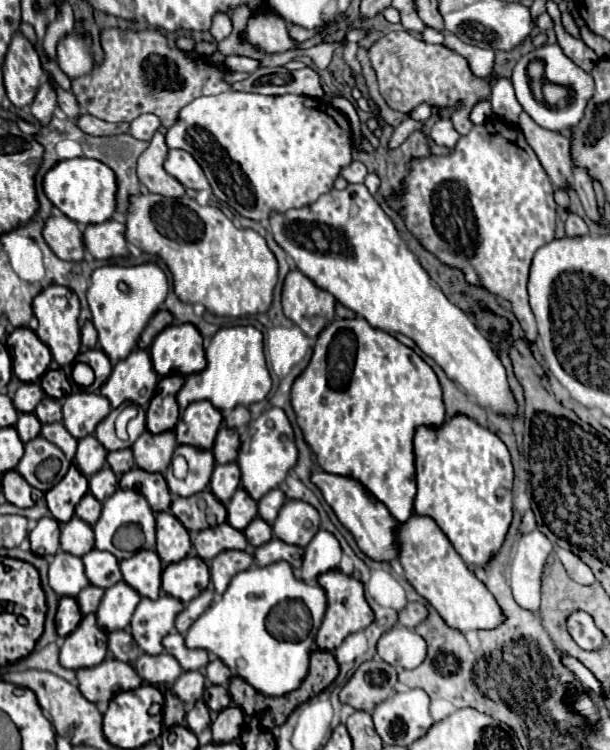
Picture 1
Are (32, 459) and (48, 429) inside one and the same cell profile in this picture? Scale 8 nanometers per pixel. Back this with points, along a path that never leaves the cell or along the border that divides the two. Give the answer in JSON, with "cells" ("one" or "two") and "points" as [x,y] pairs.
{"cells":"two","points":[[41,435],[43,435],[47,440],[50,440],[53,444],[56,444],[59,448],[61,448],[61,450],[65,453],[67,460],[72,461]]}

